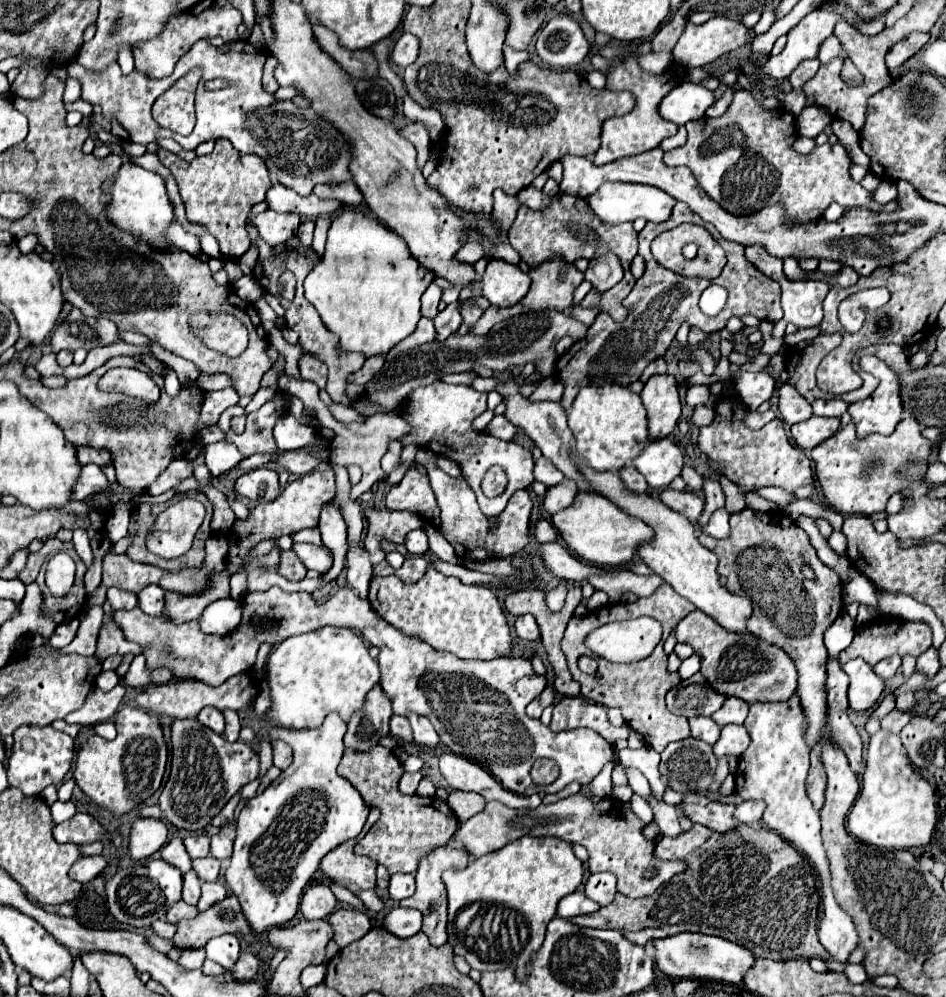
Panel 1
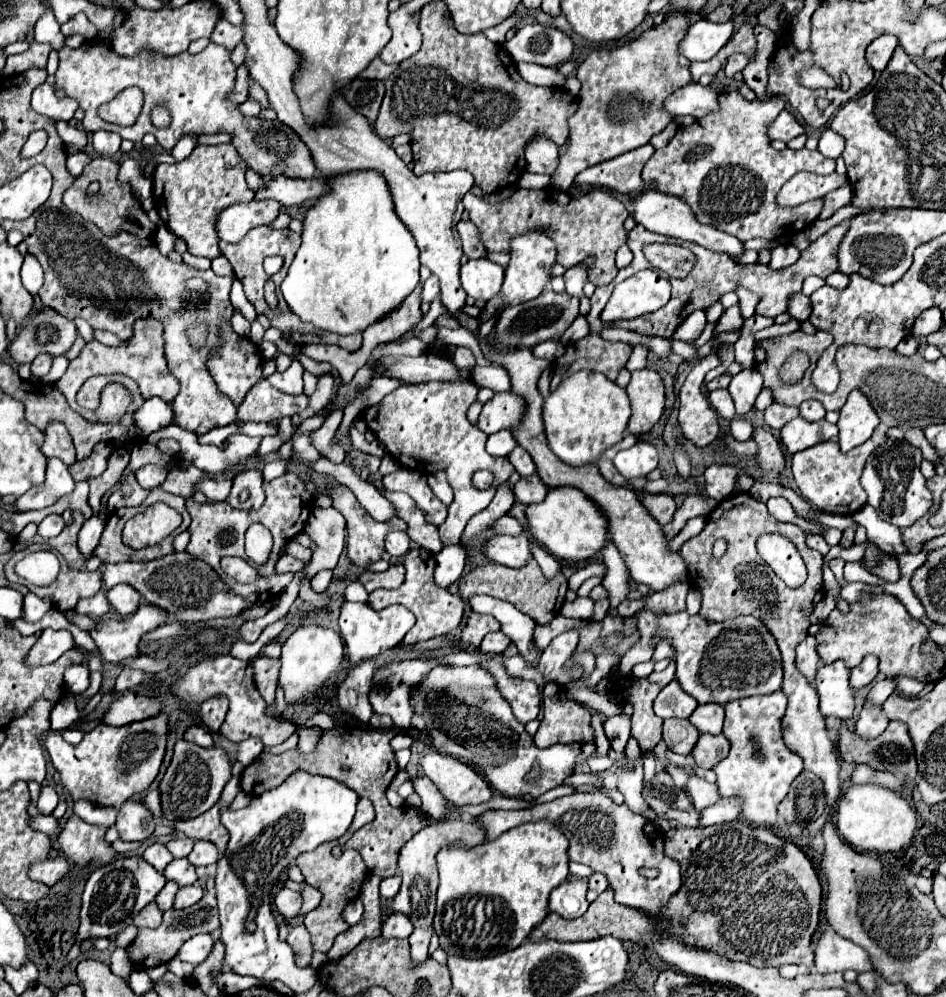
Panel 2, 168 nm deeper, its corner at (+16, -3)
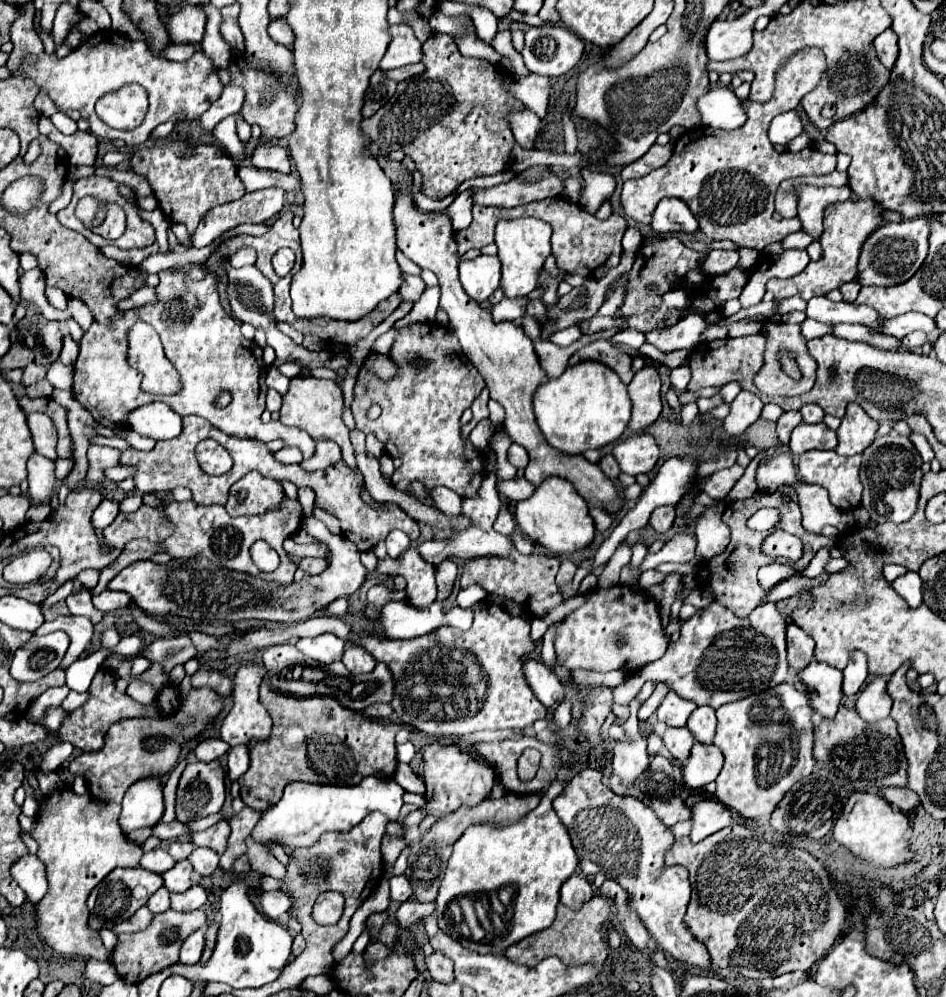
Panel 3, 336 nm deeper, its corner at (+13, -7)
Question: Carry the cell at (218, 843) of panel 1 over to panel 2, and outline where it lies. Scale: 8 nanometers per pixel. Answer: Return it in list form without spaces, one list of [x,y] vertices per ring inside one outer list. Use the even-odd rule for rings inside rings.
[[[196,841],[192,853],[188,855],[188,861],[192,865],[212,865],[218,861],[218,849],[210,841]]]

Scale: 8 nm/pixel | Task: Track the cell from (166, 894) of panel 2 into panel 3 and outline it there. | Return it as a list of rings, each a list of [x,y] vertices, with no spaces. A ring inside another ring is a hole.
[[[165,887],[157,889],[157,893],[153,893],[147,901],[147,907],[151,913],[163,913],[169,909],[169,891]]]

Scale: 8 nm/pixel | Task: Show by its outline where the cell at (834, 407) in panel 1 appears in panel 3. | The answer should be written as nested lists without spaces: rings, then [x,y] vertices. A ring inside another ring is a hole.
[[[803,405],[799,411],[801,411],[805,423],[821,423],[825,417],[825,413],[819,405]]]

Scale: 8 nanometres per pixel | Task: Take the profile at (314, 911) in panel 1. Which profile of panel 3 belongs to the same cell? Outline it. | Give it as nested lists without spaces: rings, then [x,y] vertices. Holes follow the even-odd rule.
[[[267,891],[261,895],[261,913],[269,919],[281,919],[287,909],[289,909],[291,901],[283,891]]]

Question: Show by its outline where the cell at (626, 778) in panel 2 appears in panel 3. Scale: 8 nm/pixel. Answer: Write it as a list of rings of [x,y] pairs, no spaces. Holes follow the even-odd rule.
[[[631,709],[629,719],[623,723],[625,737],[613,741],[613,773],[623,779],[623,783],[635,781],[643,769],[649,765],[649,753],[647,753],[647,735],[643,733],[639,721],[637,721],[637,709]]]

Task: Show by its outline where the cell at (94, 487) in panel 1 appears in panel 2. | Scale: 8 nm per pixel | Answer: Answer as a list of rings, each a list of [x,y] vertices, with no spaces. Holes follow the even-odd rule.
[[[48,459],[48,469],[46,469],[46,481],[42,487],[24,493],[14,505],[14,513],[24,513],[24,511],[34,511],[34,509],[44,509],[54,505],[60,497],[70,495],[76,487],[76,481],[72,479],[68,467],[62,461]]]

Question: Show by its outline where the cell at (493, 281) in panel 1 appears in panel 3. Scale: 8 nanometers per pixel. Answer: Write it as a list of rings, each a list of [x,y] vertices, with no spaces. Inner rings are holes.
[[[479,255],[475,259],[459,261],[461,285],[475,301],[485,301],[493,295],[501,281],[501,265],[495,255]]]

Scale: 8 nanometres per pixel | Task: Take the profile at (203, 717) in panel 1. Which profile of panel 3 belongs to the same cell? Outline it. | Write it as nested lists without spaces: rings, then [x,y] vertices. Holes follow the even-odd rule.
[[[203,739],[197,747],[195,747],[195,759],[197,761],[215,761],[221,759],[231,747],[223,741],[223,739]]]

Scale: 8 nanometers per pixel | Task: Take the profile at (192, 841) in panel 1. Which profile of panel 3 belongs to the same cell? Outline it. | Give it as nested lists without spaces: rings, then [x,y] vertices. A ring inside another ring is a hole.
[[[173,841],[169,845],[169,855],[175,859],[175,861],[183,861],[191,855],[191,851],[195,849],[195,845],[191,841]]]

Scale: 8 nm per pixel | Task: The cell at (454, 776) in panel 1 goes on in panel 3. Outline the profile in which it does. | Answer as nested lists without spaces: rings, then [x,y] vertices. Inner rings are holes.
[[[441,741],[429,743],[423,749],[423,781],[425,781],[425,813],[433,817],[443,817],[455,811],[459,805],[477,805],[487,799],[495,781],[493,767],[477,757],[461,749],[459,745],[445,745]]]

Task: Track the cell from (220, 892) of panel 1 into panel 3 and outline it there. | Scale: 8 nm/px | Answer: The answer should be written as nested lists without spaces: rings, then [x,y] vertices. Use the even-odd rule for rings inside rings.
[[[193,885],[183,893],[171,893],[171,909],[175,911],[195,911],[203,907],[205,901],[207,901],[207,893],[199,885]]]

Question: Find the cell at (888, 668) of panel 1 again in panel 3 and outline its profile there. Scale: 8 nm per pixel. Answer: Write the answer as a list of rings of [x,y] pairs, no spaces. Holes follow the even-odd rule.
[[[853,651],[847,667],[843,669],[843,693],[847,697],[855,695],[861,689],[861,685],[865,683],[865,679],[867,679],[867,659],[865,659],[865,653]]]

